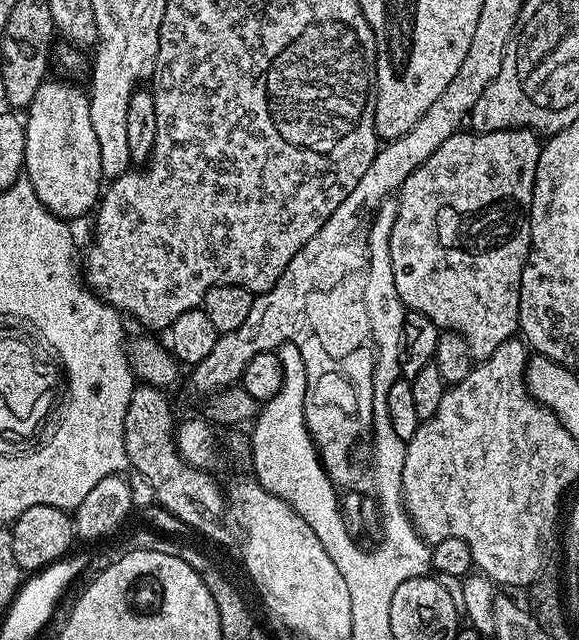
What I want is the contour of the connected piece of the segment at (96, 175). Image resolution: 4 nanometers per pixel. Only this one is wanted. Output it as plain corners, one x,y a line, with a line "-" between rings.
45,80
34,92
34,100
26,108
28,118
24,124
24,169
26,180
34,188
34,196
56,218
73,220
83,214
91,215
95,211
106,179
102,172
102,155
98,149
98,136
94,136
94,124
90,124
90,104
88,95
82,89
68,82

